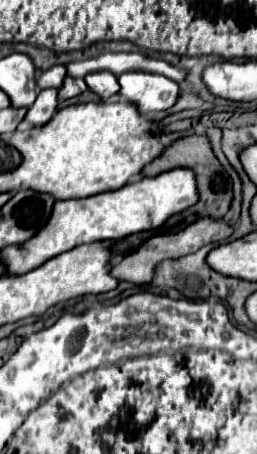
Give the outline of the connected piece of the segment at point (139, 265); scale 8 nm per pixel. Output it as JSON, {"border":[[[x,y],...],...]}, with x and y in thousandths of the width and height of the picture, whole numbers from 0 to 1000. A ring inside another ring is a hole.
{"border":[[[774,480],[751,493],[735,493],[728,502],[712,502],[689,515],[626,515],[626,520],[595,520],[580,524],[556,542],[541,542],[525,555],[479,564],[463,573],[463,581],[447,581],[432,590],[432,608],[455,617],[486,617],[486,621],[518,621],[518,626],[580,626],[595,612],[595,590],[611,577],[626,577],[634,568],[689,568],[689,564],[728,564],[759,551],[774,551],[782,542],[813,537],[813,533],[860,533],[875,524],[891,524],[907,511],[899,498],[883,498],[875,489],[844,489],[821,480]]]}

